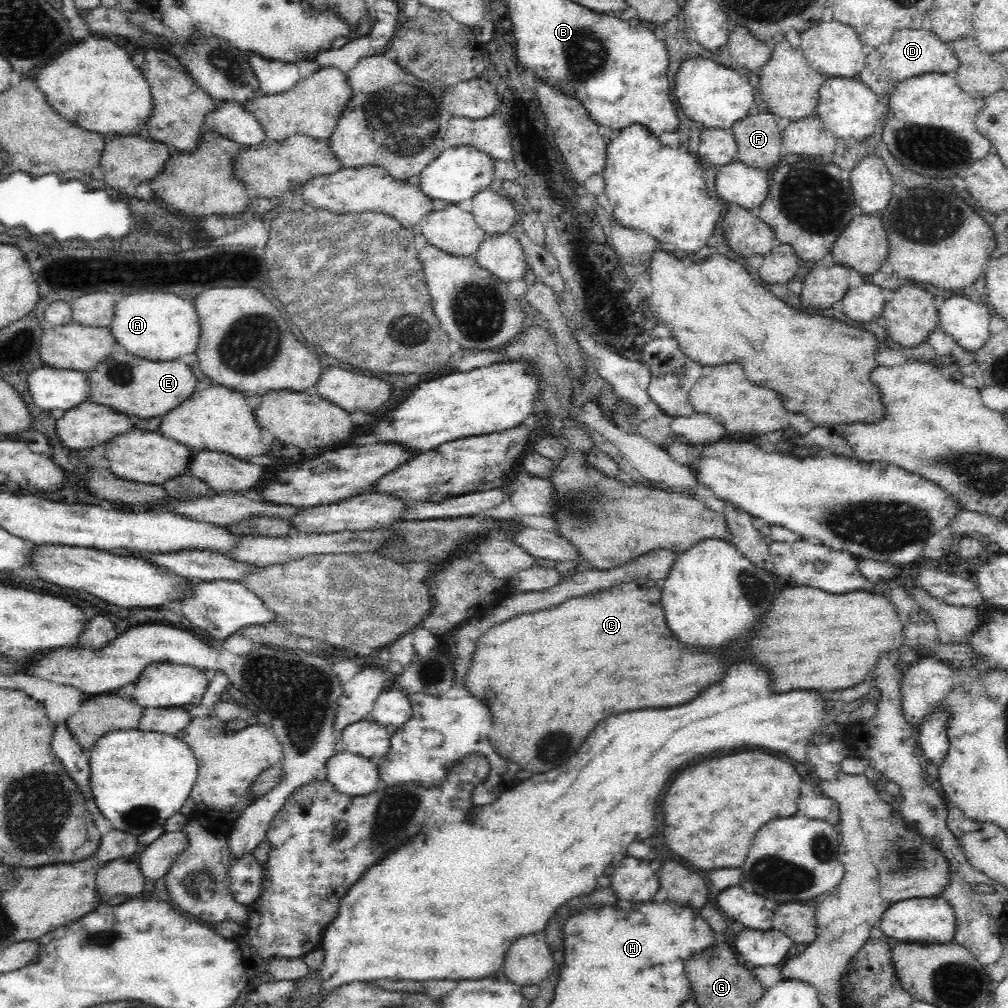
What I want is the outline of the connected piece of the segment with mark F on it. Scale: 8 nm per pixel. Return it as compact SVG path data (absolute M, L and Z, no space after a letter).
M760 113L759 115L748 115L742 120L738 120L732 124L731 131L733 132L736 143L738 142L738 160L752 166L752 168L768 168L776 166L782 158L780 152L781 130L776 125L776 120L772 113Z

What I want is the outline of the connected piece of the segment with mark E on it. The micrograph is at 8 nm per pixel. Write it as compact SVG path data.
M118 348L110 352L101 362L96 364L96 368L85 373L85 378L89 383L89 401L100 404L104 407L112 408L115 412L126 416L136 416L139 419L164 417L182 405L195 391L198 390L198 380L192 373L190 366L186 362L178 360L152 361L131 355L126 350Z

